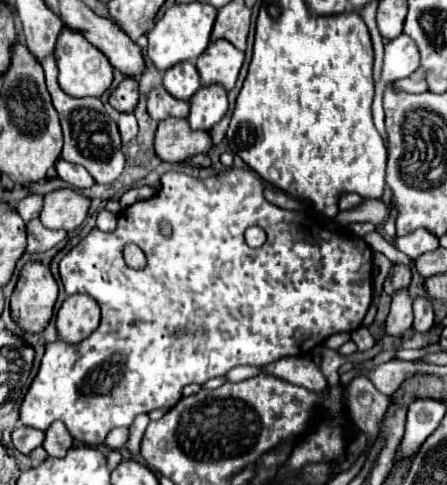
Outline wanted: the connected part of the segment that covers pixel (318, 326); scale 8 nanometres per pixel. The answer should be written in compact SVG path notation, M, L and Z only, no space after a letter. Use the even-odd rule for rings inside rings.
M232 167L226 173L220 173L220 175L214 175L208 179L194 179L186 173L172 171L172 173L164 173L160 181L162 181L162 187L160 187L160 193L156 197L146 199L146 201L138 201L138 203L134 203L134 205L130 205L118 213L118 227L114 233L102 233L100 229L92 229L60 261L60 279L64 283L66 293L88 293L88 295L92 295L102 309L102 321L100 321L98 329L88 339L84 339L76 345L64 343L62 339L46 345L46 353L42 357L40 371L34 377L34 381L32 381L24 401L22 401L22 407L20 407L20 421L24 425L46 431L52 425L52 421L62 421L76 441L86 443L86 445L100 445L100 443L104 443L106 435L114 427L130 427L136 415L150 413L152 409L160 409L160 407L166 407L166 409L174 407L182 397L184 385L188 385L188 383L202 385L212 377L224 377L230 369L234 369L238 365L262 367L262 365L274 363L282 357L308 355L312 349L322 345L330 335L350 333L350 331L360 327L360 323L362 323L362 319L364 319L364 315L372 303L372 249L362 237L356 237L352 233L344 233L344 229L340 229L340 227L328 229L318 219L310 219L304 213L286 211L286 209L280 209L280 207L268 203L264 199L264 181L252 169ZM162 221L168 221L172 225L174 231L170 237L164 237L160 233ZM252 225L258 225L268 235L268 241L258 249L248 247L244 241L244 231ZM126 243L136 243L144 251L144 255L146 255L146 267L144 269L130 269L124 263L122 249Z

